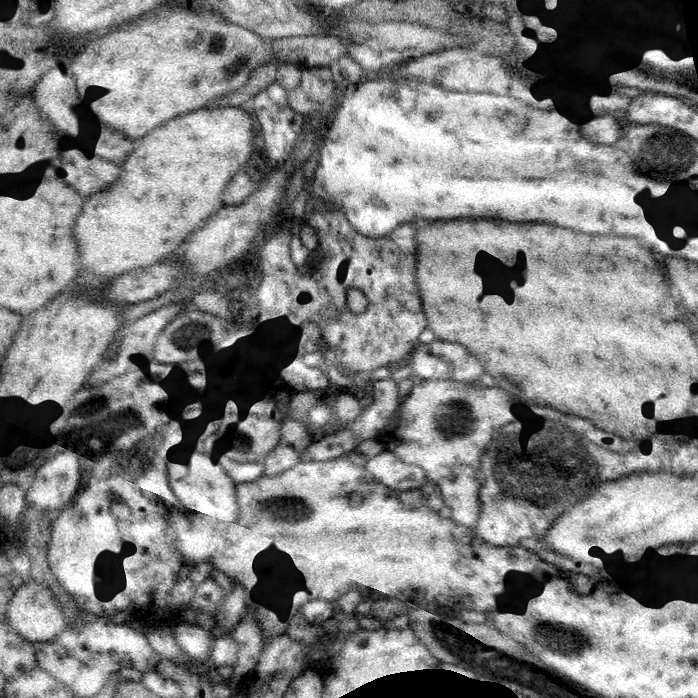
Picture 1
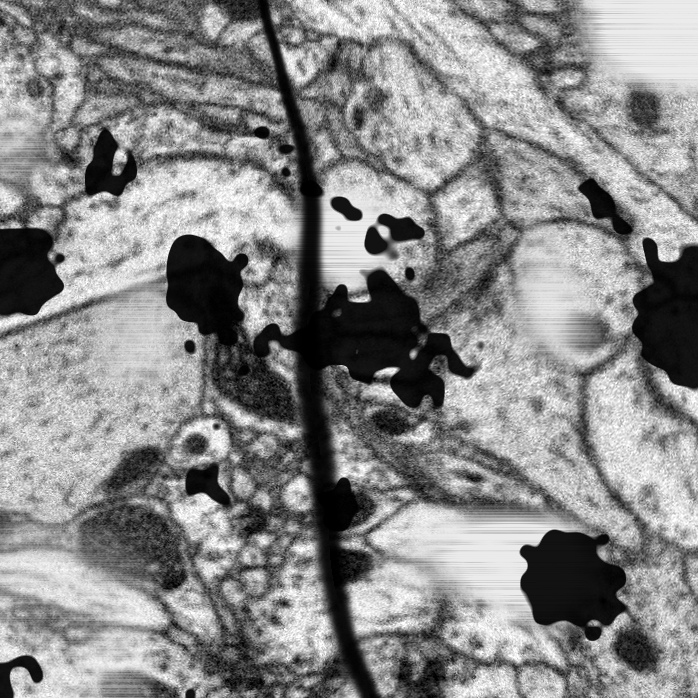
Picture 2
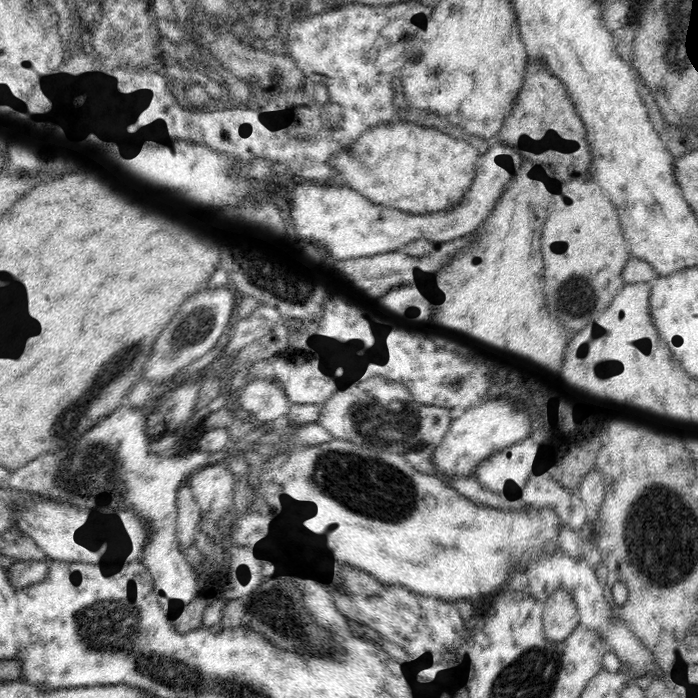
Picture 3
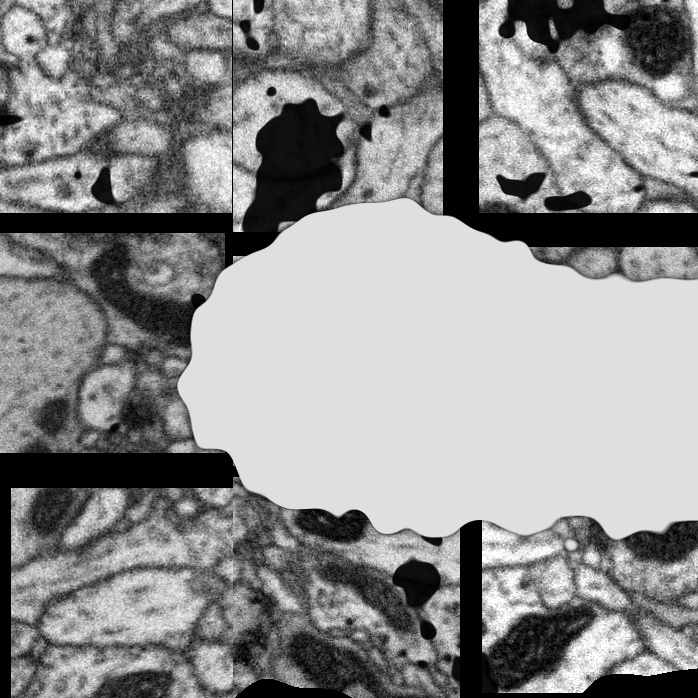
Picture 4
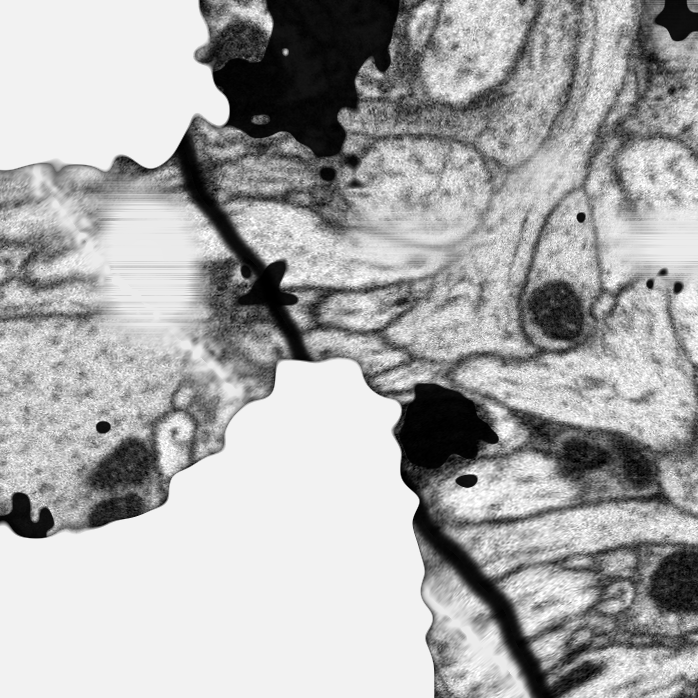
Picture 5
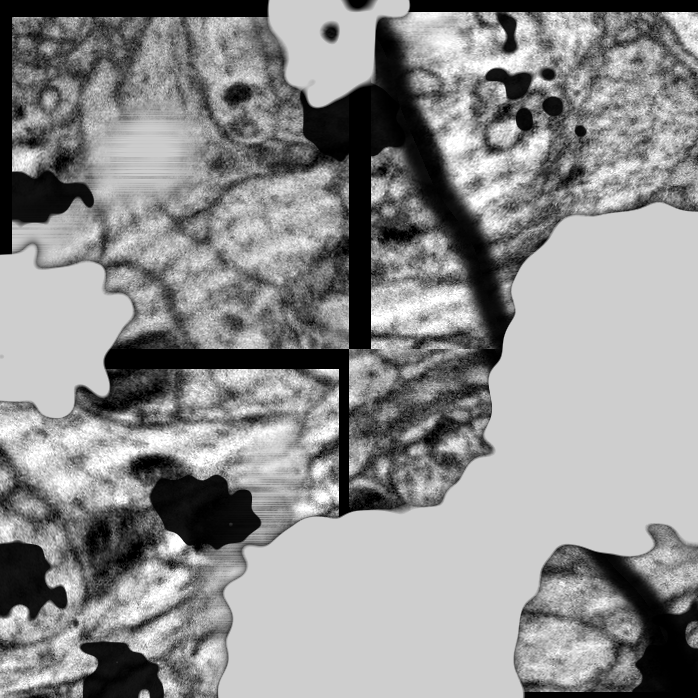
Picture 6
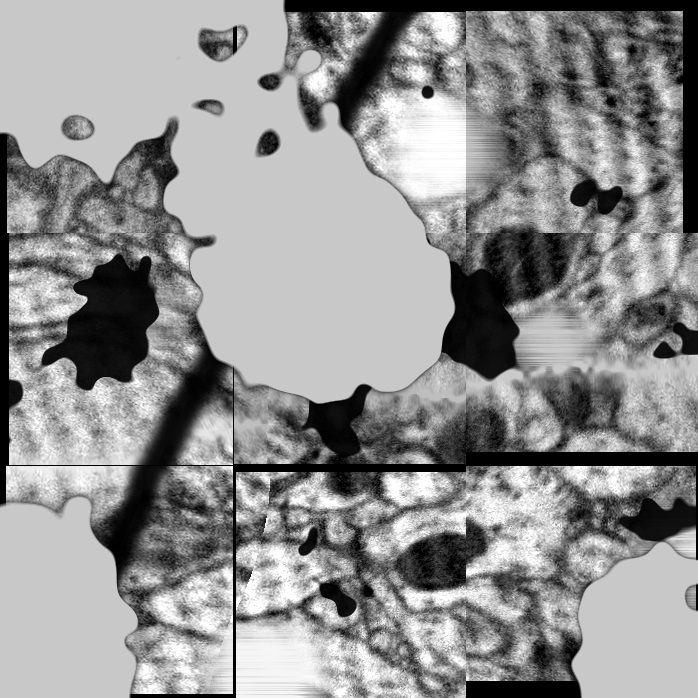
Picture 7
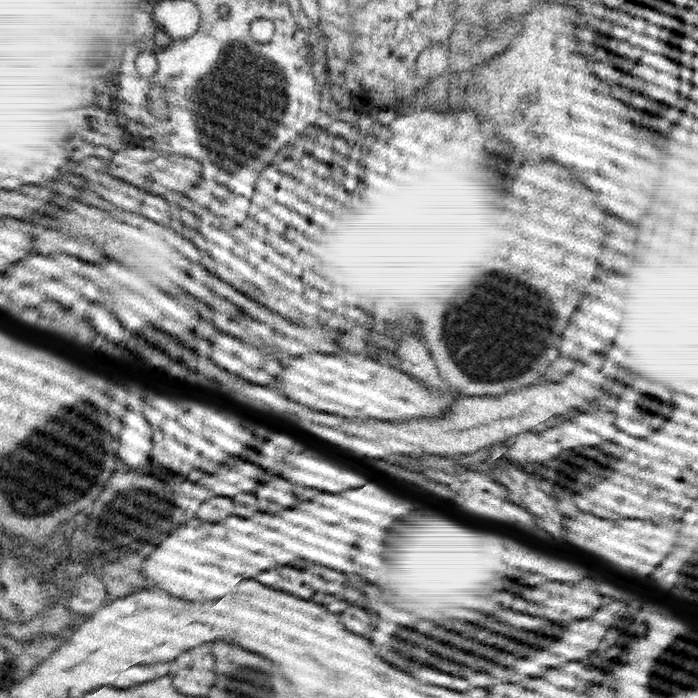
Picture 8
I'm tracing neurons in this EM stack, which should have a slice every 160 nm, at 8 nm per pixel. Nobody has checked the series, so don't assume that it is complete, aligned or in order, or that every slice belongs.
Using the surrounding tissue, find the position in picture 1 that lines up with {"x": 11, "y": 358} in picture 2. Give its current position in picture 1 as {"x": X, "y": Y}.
{"x": 623, "y": 261}

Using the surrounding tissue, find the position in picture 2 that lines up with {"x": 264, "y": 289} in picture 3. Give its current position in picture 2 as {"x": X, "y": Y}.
{"x": 249, "y": 415}

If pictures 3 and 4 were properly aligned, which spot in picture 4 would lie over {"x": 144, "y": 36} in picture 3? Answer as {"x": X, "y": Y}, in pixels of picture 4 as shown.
{"x": 49, "y": 13}

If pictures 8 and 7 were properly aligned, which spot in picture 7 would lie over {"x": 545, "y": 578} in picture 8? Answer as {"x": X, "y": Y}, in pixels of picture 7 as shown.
{"x": 546, "y": 577}

